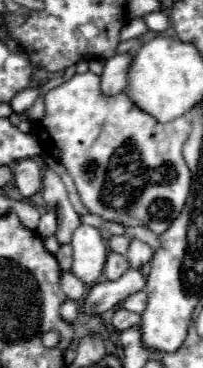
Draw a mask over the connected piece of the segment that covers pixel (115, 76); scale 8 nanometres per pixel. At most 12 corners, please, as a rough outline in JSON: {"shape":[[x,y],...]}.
{"shape":[[135,52],[105,60],[103,94],[125,90]]}

